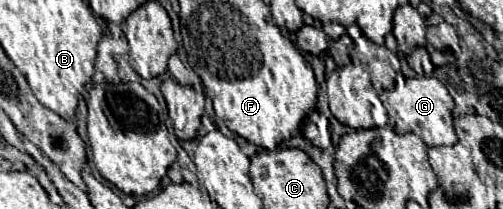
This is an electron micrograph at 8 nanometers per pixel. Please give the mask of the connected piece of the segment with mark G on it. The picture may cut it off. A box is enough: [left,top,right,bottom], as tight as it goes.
[380,73,457,147]

